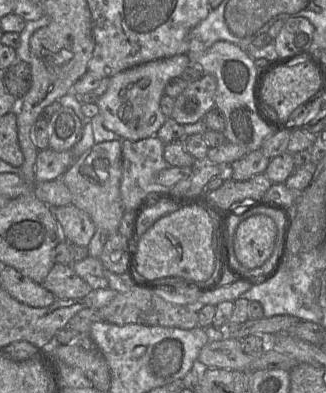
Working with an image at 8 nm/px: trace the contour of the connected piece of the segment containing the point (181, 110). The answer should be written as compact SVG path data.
M211 74L188 82L186 88L174 98L171 118L181 125L204 119L206 113L215 107L216 88L216 80Z

